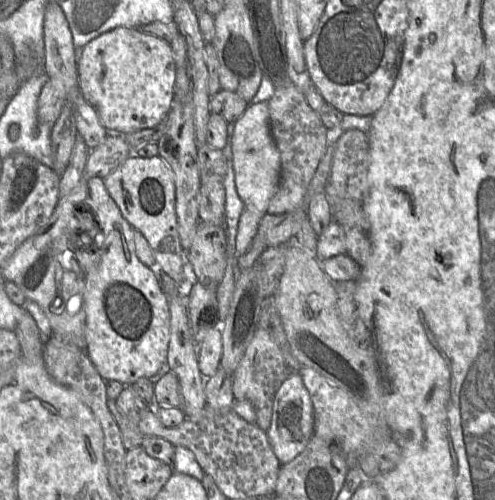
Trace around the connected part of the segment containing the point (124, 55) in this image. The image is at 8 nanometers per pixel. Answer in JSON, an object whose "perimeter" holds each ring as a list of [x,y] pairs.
{"perimeter":[[[135,28],[107,31],[82,49],[77,62],[79,87],[109,133],[129,134],[164,121],[174,98],[176,66],[171,46]]]}

